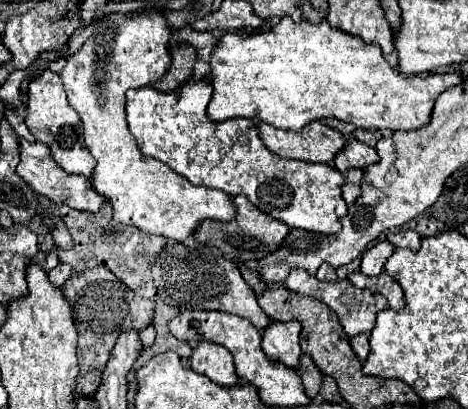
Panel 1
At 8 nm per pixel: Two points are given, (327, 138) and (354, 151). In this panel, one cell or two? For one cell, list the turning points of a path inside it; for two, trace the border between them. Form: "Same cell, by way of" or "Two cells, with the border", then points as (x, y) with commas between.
Two cells, with the border (333, 161), (334, 157), (336, 157), (336, 155), (340, 151), (342, 151), (342, 149), (344, 149), (344, 147), (346, 146), (348, 138)

